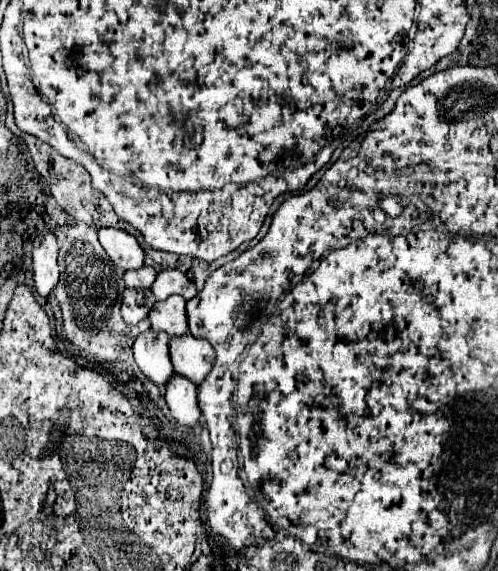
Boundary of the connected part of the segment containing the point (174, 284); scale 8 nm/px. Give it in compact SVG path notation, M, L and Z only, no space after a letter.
M162 270L152 286L152 294L160 302L168 300L172 294L180 294L184 300L190 300L196 296L196 286L180 270Z

